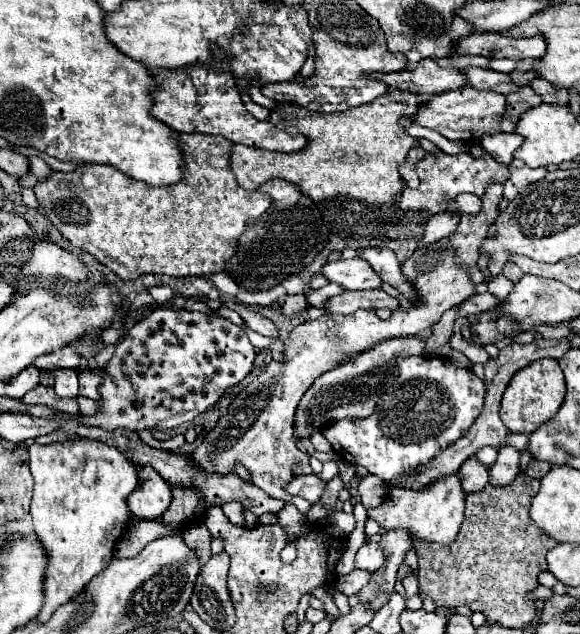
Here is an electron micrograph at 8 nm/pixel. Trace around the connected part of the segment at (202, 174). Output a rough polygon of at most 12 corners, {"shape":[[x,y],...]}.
{"shape":[[181,134],[153,188],[81,164],[35,186],[73,246],[123,280],[223,272],[273,198],[233,144]]}

